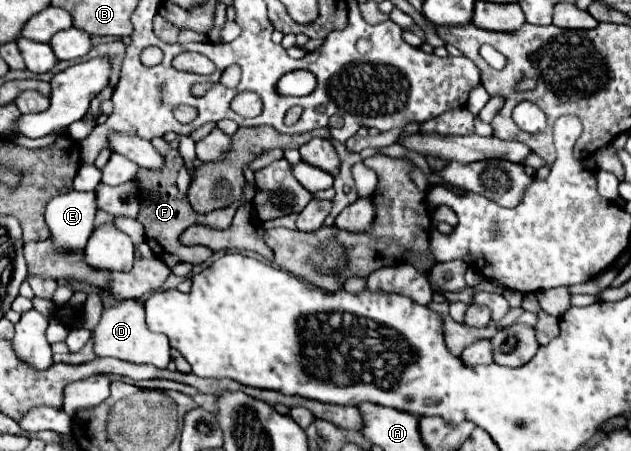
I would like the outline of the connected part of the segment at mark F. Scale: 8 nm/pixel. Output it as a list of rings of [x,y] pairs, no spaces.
[[[161,137],[155,139],[155,149],[165,157],[165,167],[161,171],[151,171],[151,169],[139,169],[137,173],[137,181],[141,183],[141,189],[143,189],[143,207],[141,207],[141,213],[137,217],[139,223],[143,223],[145,227],[145,237],[147,237],[147,243],[149,247],[153,249],[155,257],[159,257],[169,269],[173,269],[175,265],[183,263],[183,261],[189,261],[193,265],[201,265],[205,263],[213,251],[209,247],[185,247],[179,243],[179,235],[191,227],[191,225],[207,225],[207,227],[213,227],[213,229],[227,229],[233,221],[233,215],[237,211],[237,205],[231,205],[227,209],[217,209],[217,211],[211,211],[207,215],[199,215],[191,209],[191,203],[187,201],[187,197],[183,193],[179,193],[175,181],[177,181],[177,175],[179,175],[179,169],[183,167],[183,159],[181,155],[169,145],[165,143]]]

